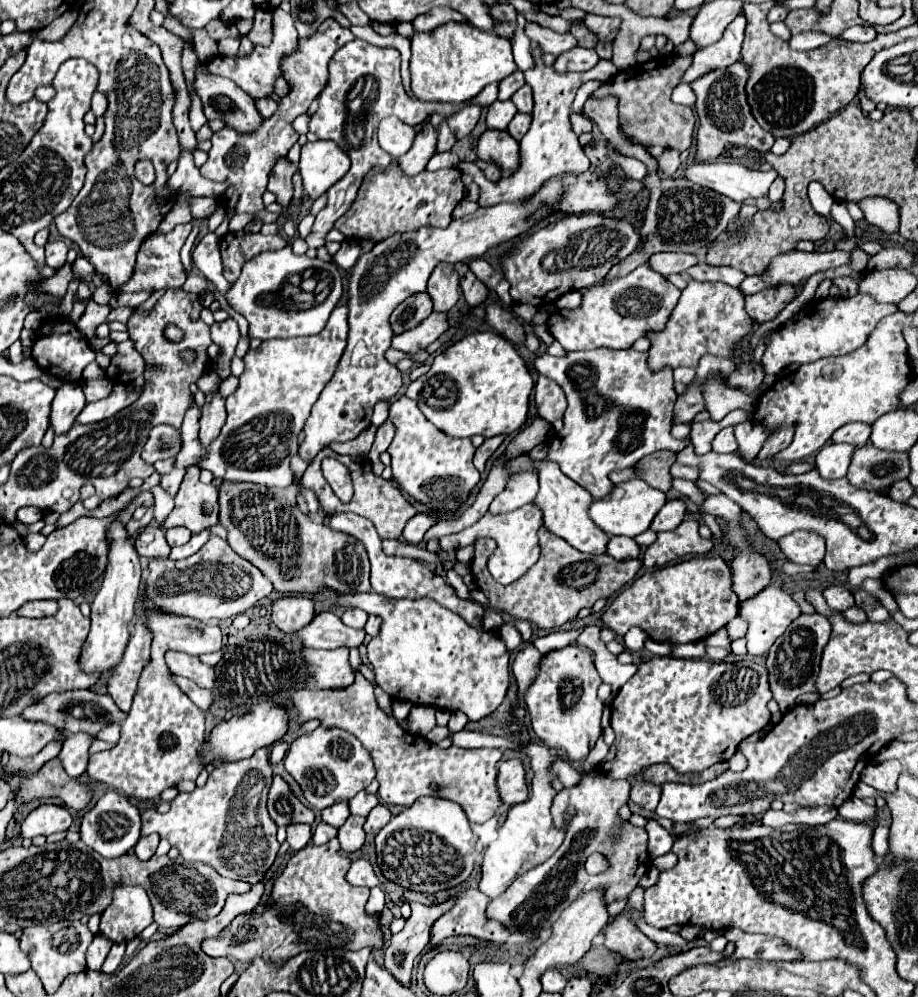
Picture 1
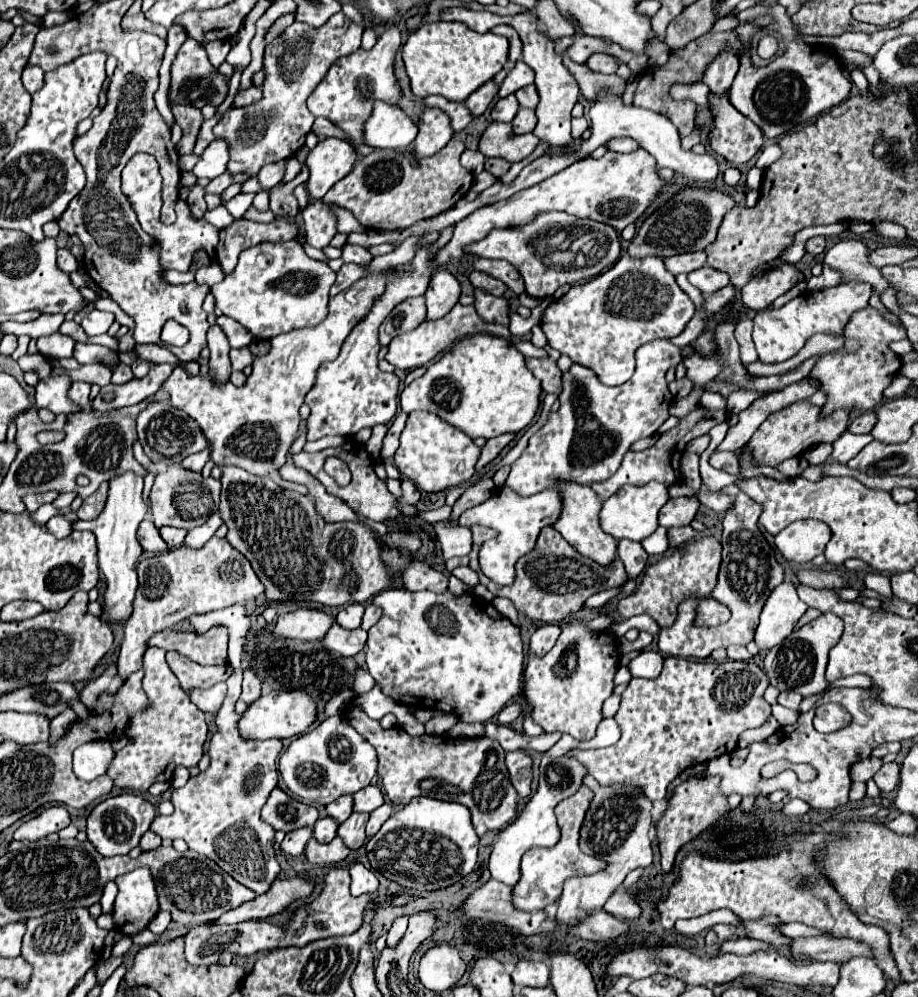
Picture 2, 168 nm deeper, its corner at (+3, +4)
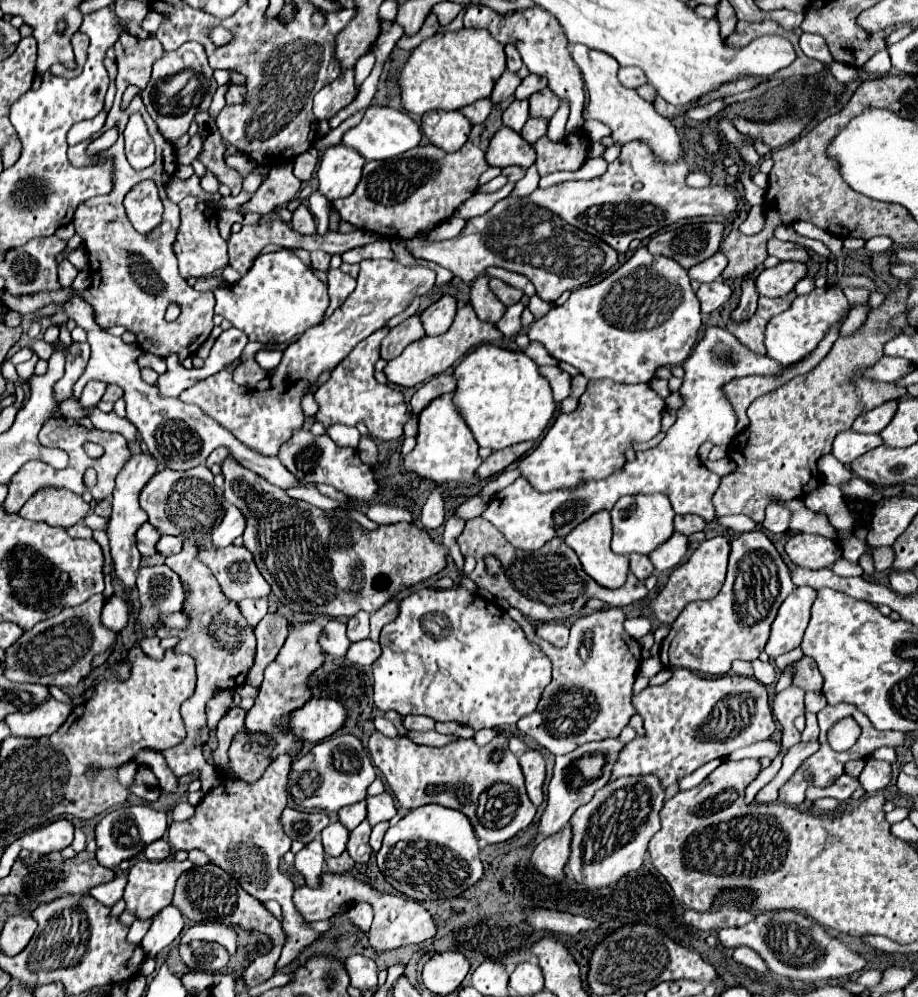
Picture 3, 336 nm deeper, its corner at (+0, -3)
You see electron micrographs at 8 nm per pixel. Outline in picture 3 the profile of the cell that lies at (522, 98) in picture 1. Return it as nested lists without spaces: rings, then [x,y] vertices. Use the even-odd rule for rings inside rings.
[[[548,87],[542,89],[540,93],[532,95],[528,101],[530,101],[530,117],[550,119],[556,113],[556,109],[560,107],[560,99]]]

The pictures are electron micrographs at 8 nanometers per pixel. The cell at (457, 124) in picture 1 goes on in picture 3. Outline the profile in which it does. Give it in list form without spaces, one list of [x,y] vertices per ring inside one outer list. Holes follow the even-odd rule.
[[[504,71],[502,73],[502,77],[498,79],[498,83],[496,83],[496,87],[494,87],[494,91],[492,91],[492,101],[494,103],[502,103],[504,99],[508,99],[510,95],[514,95],[514,91],[516,91],[516,87],[522,83],[522,77],[518,77],[518,73],[512,73],[512,71]]]

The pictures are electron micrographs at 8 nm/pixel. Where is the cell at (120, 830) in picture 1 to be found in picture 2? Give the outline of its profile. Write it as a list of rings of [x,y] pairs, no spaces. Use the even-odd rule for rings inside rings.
[[[137,794],[109,796],[103,802],[99,802],[87,816],[87,838],[103,856],[129,854],[129,850],[139,844],[139,838],[149,830],[153,818],[155,818],[155,806],[143,800],[141,796]]]

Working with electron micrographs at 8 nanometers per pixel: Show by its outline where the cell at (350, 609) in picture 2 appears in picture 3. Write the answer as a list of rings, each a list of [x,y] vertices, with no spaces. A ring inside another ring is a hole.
[[[360,611],[348,619],[348,639],[356,643],[368,637],[370,637],[370,615],[366,611]]]

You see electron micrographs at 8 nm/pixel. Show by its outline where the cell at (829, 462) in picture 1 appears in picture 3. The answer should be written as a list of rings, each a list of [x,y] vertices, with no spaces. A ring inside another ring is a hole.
[[[852,429],[842,431],[834,439],[834,451],[832,455],[842,461],[844,465],[850,465],[854,459],[864,455],[866,451],[882,445],[880,435],[866,435],[866,433],[856,433]]]

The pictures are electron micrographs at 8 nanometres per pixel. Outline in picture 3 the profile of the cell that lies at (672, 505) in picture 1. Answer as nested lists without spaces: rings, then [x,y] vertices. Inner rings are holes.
[[[676,515],[674,519],[674,527],[678,533],[684,533],[684,535],[692,535],[692,533],[698,533],[698,531],[704,531],[706,527],[706,521],[698,515]]]

